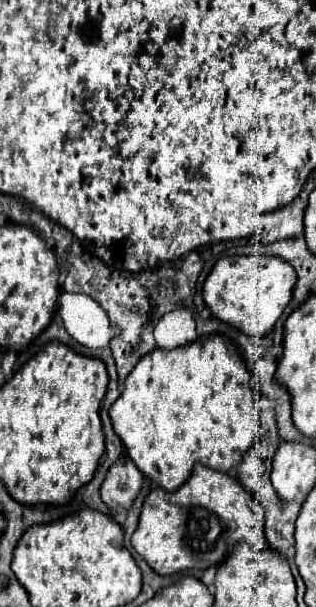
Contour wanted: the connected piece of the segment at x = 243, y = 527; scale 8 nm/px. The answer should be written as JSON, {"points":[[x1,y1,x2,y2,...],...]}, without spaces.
{"points":[[194,466,188,482,176,492,150,490,142,504,138,528,132,534,132,548,156,574,168,576,180,570,216,566,240,540,246,540,256,550,266,548,264,508,236,478,206,466]]}

